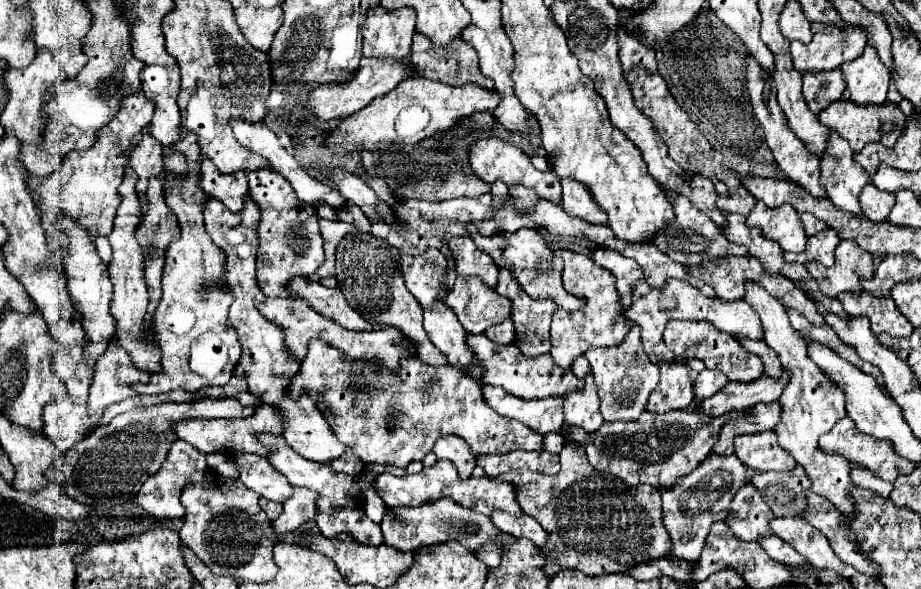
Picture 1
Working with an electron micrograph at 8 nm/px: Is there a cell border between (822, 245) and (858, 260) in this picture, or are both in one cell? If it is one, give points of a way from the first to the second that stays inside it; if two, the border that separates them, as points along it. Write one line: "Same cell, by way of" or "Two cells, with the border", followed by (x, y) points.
Two cells, with the border (805, 265), (816, 260), (826, 267), (831, 267), (834, 264), (835, 248), (842, 239)

